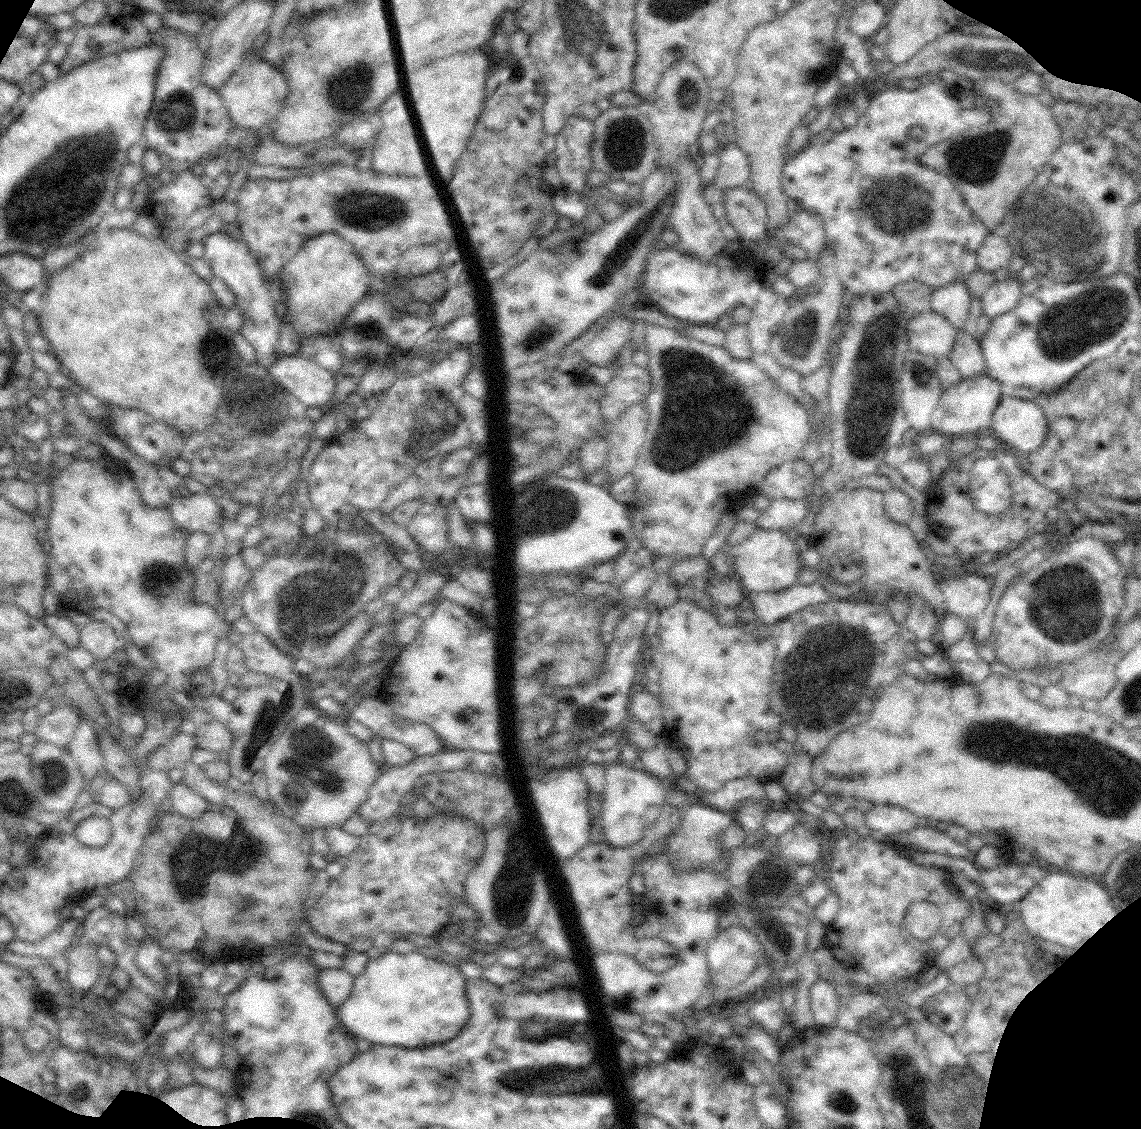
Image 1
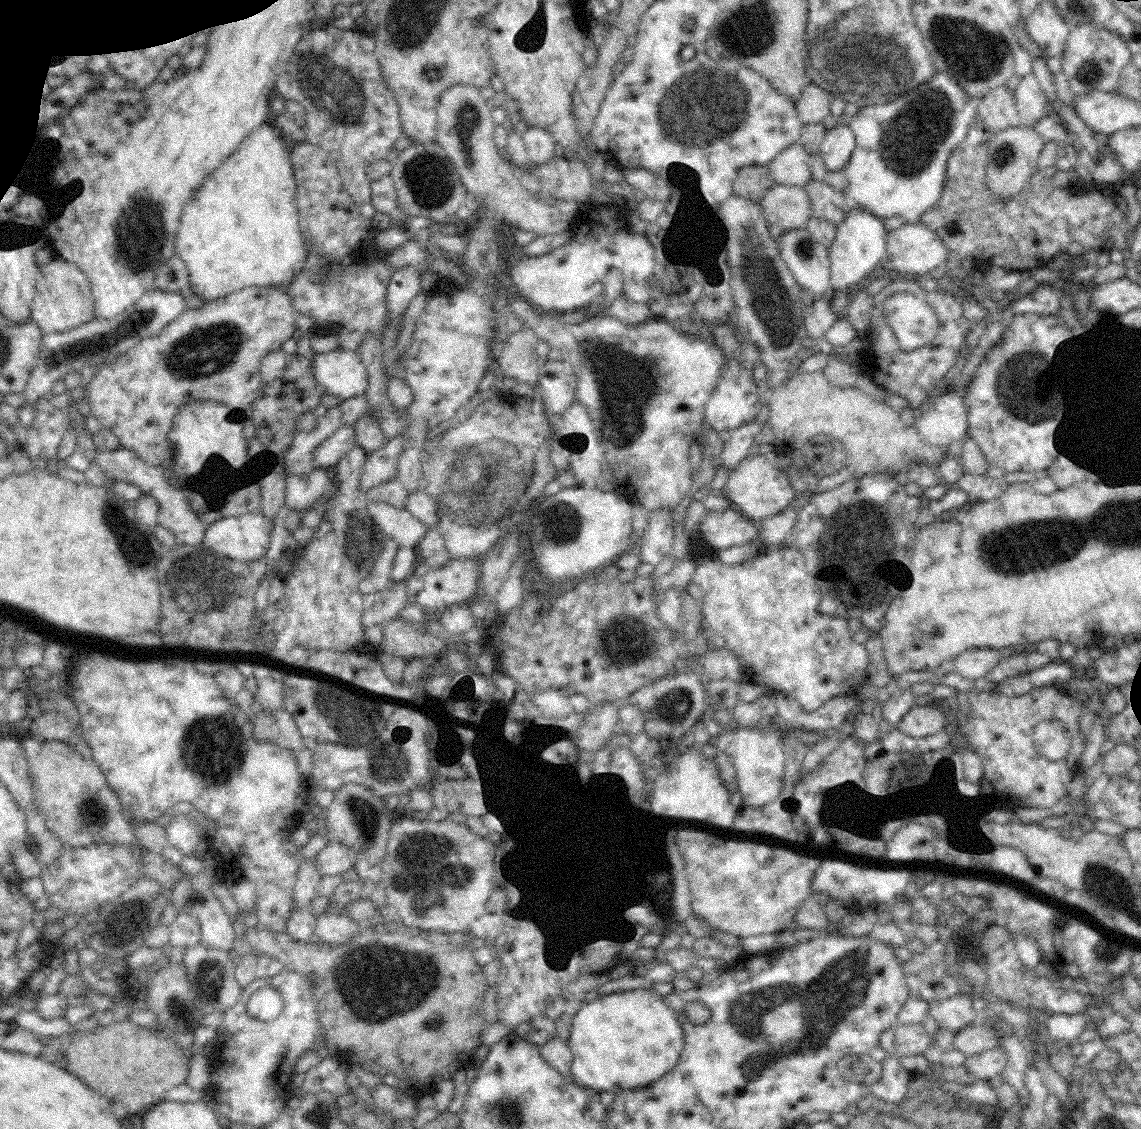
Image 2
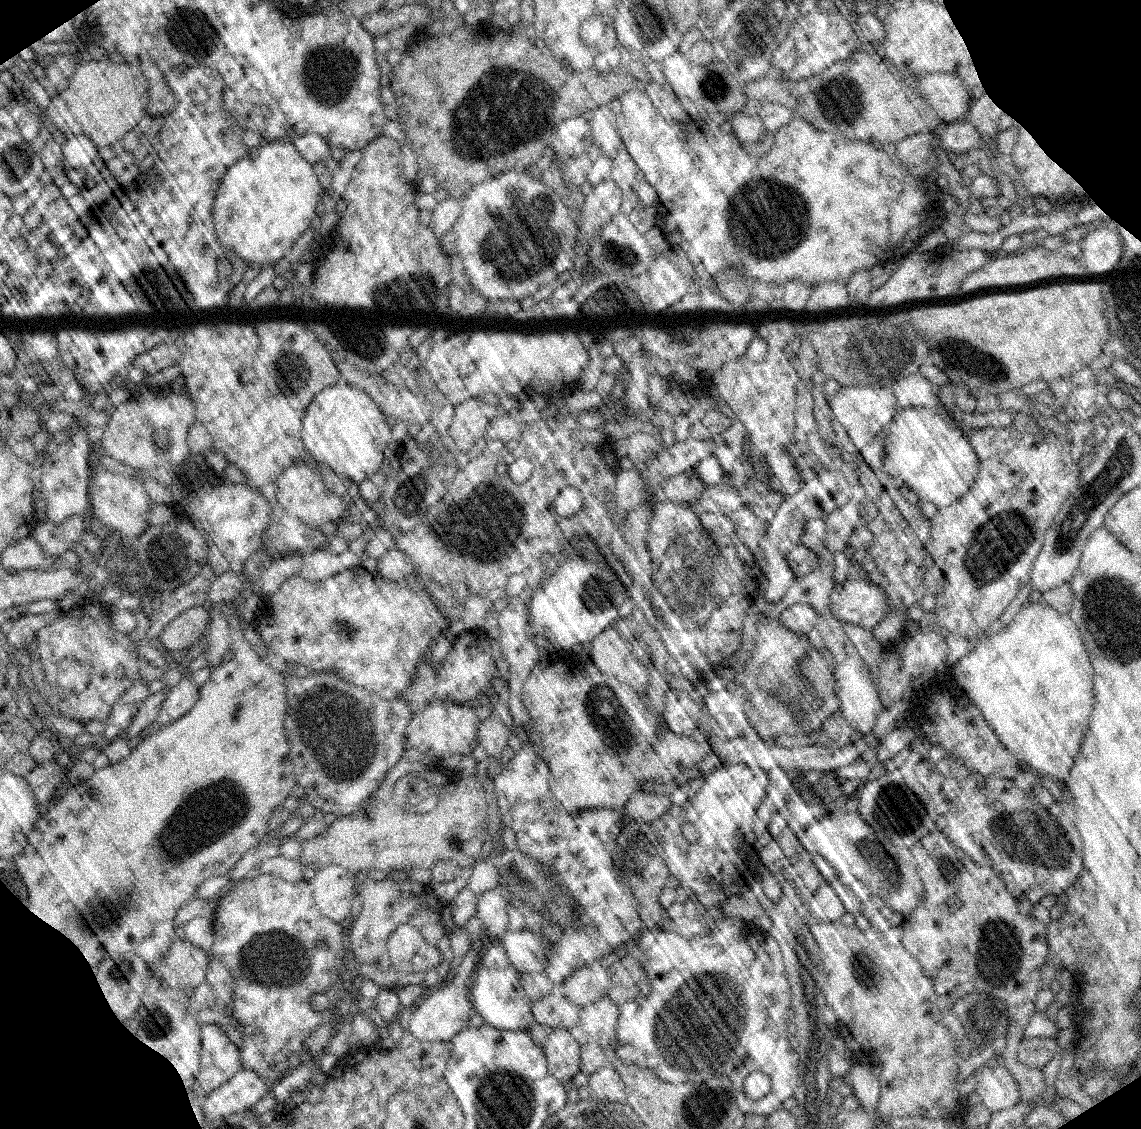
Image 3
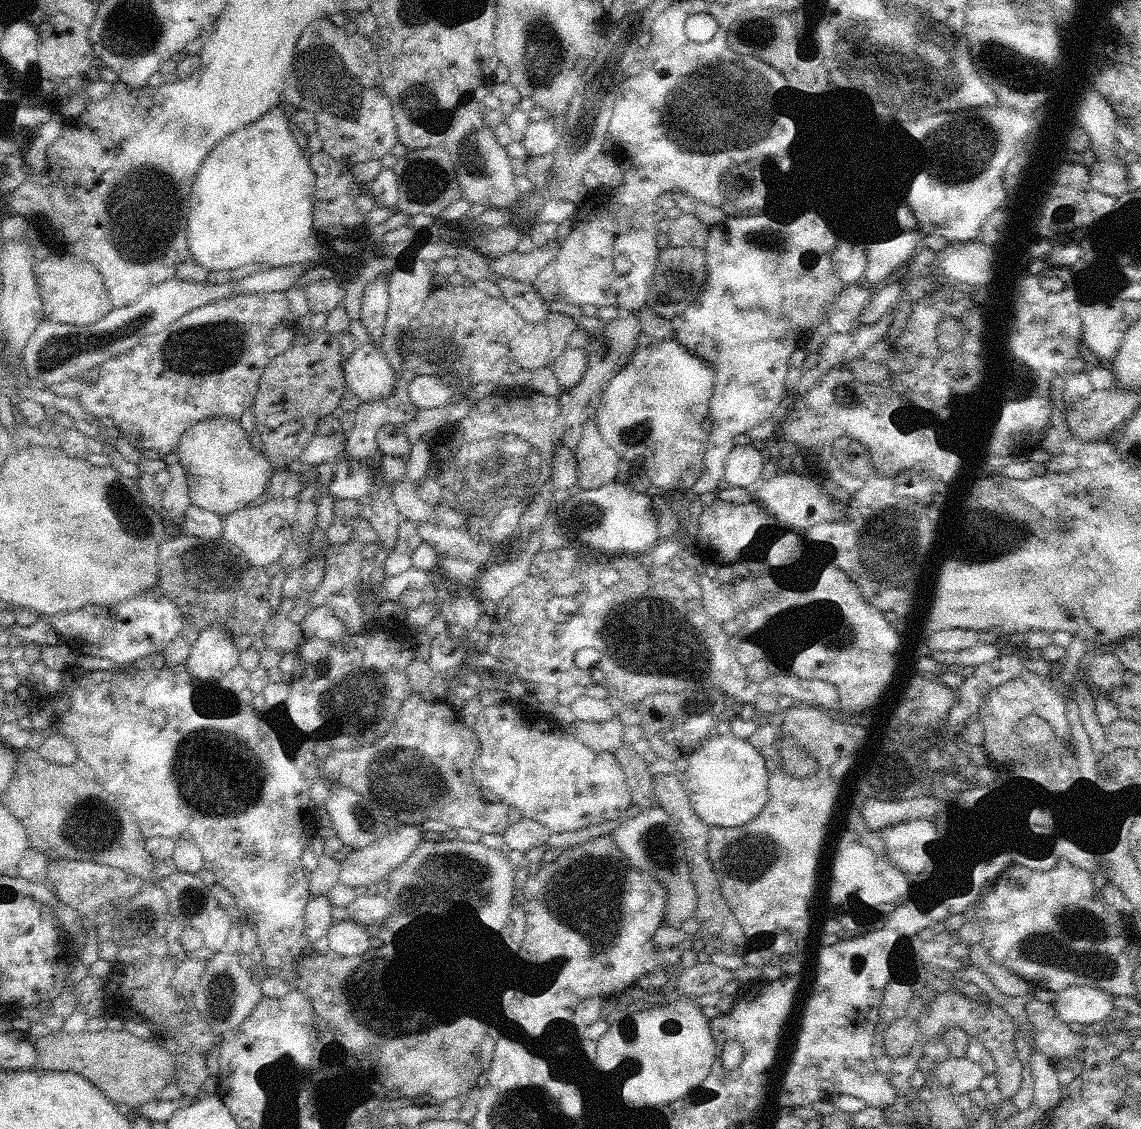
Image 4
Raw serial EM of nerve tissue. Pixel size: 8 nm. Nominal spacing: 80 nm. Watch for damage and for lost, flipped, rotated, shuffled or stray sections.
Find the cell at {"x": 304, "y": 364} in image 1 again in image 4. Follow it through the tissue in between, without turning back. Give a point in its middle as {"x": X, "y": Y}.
{"x": 262, "y": 532}

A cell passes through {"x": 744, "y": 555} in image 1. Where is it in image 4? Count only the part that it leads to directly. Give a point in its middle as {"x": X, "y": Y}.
{"x": 793, "y": 498}

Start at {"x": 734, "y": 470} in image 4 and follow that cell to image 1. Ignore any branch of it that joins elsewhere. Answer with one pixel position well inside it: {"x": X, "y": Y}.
{"x": 780, "y": 515}

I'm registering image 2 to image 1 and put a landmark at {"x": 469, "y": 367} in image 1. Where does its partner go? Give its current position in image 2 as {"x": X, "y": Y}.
{"x": 363, "y": 476}

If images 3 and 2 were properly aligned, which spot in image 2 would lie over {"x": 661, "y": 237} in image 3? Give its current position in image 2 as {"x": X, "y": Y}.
{"x": 315, "y": 796}

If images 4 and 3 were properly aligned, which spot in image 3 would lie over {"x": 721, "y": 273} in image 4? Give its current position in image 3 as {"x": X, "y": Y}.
{"x": 610, "y": 884}

